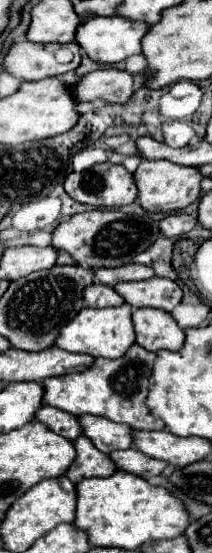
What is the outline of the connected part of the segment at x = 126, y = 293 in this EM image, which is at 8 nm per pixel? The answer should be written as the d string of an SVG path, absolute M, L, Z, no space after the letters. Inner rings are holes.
M153 276L141 282L121 282L115 286L115 292L133 308L149 306L165 312L171 312L183 296L181 288L173 280L161 276Z

